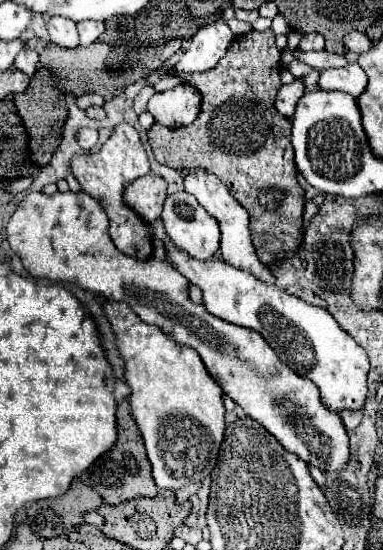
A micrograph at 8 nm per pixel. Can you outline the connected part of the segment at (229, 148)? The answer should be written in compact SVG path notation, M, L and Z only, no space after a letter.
M271 30L265 32L247 32L233 40L227 54L217 62L215 68L191 74L191 72L173 72L173 68L165 68L165 76L179 76L187 84L195 86L201 92L201 112L197 120L185 128L165 128L161 124L153 124L149 134L149 144L153 148L155 160L175 170L185 168L203 168L215 174L231 192L231 196L249 212L253 244L257 248L257 256L263 264L271 266L283 258L293 256L303 242L303 210L305 210L305 192L297 180L295 156L291 148L291 122L283 118L275 108L275 98L281 88L279 78L279 56L281 50L275 46L275 34Z

